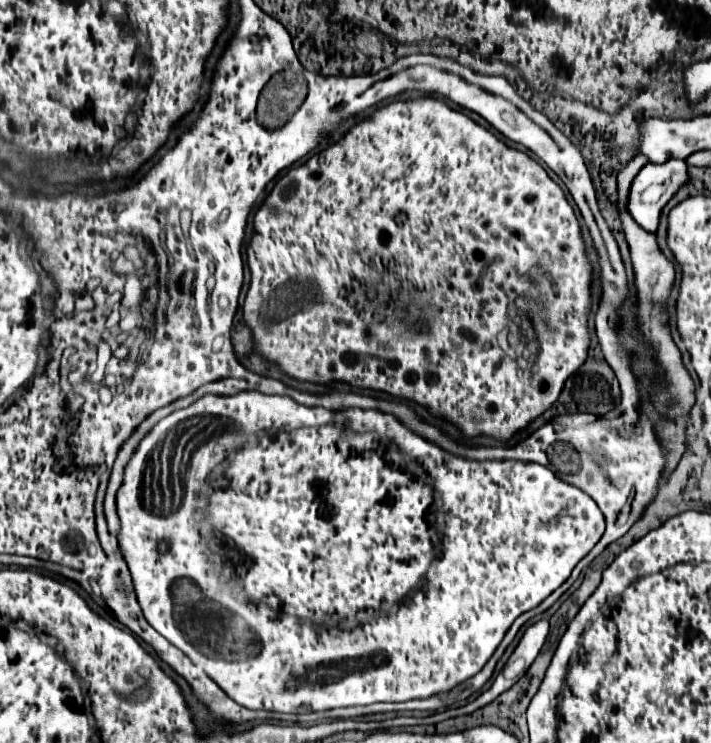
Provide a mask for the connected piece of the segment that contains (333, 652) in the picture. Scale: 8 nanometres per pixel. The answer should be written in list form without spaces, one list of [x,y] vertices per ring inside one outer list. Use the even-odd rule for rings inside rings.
[[[243,391],[243,393],[237,393],[237,395],[231,395],[231,397],[217,397],[217,395],[207,395],[207,397],[203,397],[203,399],[199,399],[199,401],[195,401],[195,403],[193,403],[193,405],[191,405],[191,407],[187,407],[187,409],[181,409],[181,411],[175,411],[175,413],[171,413],[171,415],[169,415],[169,417],[165,417],[165,419],[161,419],[161,421],[159,421],[159,423],[157,423],[157,425],[155,425],[155,427],[153,427],[153,429],[151,429],[151,431],[149,431],[149,433],[147,433],[147,437],[145,437],[145,439],[143,439],[143,441],[141,441],[141,443],[139,443],[139,447],[137,447],[137,451],[135,451],[135,453],[133,453],[133,457],[131,457],[131,461],[129,461],[129,465],[127,465],[127,469],[125,469],[125,477],[123,477],[123,485],[121,485],[121,489],[119,489],[119,495],[117,495],[117,513],[119,513],[119,519],[121,519],[121,531],[119,531],[119,545],[121,545],[121,551],[123,551],[123,557],[125,557],[125,561],[127,561],[127,565],[129,565],[129,571],[131,571],[131,577],[133,577],[133,583],[135,583],[135,593],[137,593],[137,599],[139,599],[139,605],[141,605],[141,609],[143,609],[143,615],[145,615],[145,619],[147,619],[147,621],[149,621],[149,625],[153,625],[153,629],[157,629],[157,631],[159,631],[159,633],[161,633],[161,635],[163,635],[163,637],[167,637],[167,641],[171,641],[171,643],[173,643],[173,645],[175,645],[175,647],[179,647],[179,649],[181,649],[181,651],[183,651],[183,653],[185,653],[185,655],[187,655],[187,657],[189,657],[189,659],[191,659],[191,661],[193,661],[193,663],[195,663],[195,665],[201,665],[201,667],[203,667],[203,669],[205,669],[205,673],[207,673],[207,675],[209,675],[209,677],[211,677],[211,679],[213,679],[213,681],[215,681],[215,683],[217,683],[217,685],[219,685],[219,687],[221,687],[221,689],[223,689],[223,691],[225,691],[225,693],[227,693],[227,695],[229,695],[229,697],[231,697],[231,699],[233,699],[233,701],[237,701],[237,703],[239,703],[239,705],[243,705],[243,707],[249,707],[249,709],[265,709],[265,711],[277,711],[277,713],[295,713],[295,709],[299,709],[299,713],[305,713],[305,711],[307,711],[307,709],[311,709],[311,711],[327,711],[327,709],[335,709],[335,707],[351,707],[351,705],[371,705],[371,703],[379,703],[379,701],[411,701],[411,699],[425,699],[425,697],[431,697],[431,695],[435,695],[435,693],[445,693],[445,691],[451,691],[451,689],[453,689],[453,687],[455,687],[455,685],[459,685],[459,683],[461,683],[461,681],[465,681],[465,679],[469,679],[469,677],[473,677],[473,675],[475,675],[475,673],[479,673],[479,669],[481,669],[481,667],[483,667],[483,665],[485,665],[485,663],[487,663],[487,661],[489,661],[489,657],[491,657],[491,655],[493,655],[493,653],[495,653],[495,649],[497,649],[497,647],[499,647],[499,643],[501,643],[501,639],[503,639],[503,637],[505,637],[505,633],[507,633],[507,629],[509,629],[509,627],[511,627],[511,623],[513,623],[513,621],[515,621],[515,619],[517,619],[517,617],[519,617],[519,615],[521,615],[521,613],[525,613],[525,611],[529,611],[529,609],[533,609],[533,607],[535,607],[535,605],[539,605],[539,603],[541,603],[541,601],[543,601],[543,597],[547,597],[547,593],[553,593],[553,591],[555,591],[555,589],[557,589],[557,587],[559,587],[559,585],[561,585],[561,583],[563,583],[563,581],[567,581],[567,577],[569,577],[569,575],[571,575],[571,571],[573,571],[573,567],[575,567],[575,565],[577,565],[577,563],[579,563],[579,561],[581,561],[581,559],[583,559],[583,557],[585,557],[585,555],[587,555],[587,553],[589,553],[589,551],[591,551],[591,549],[593,549],[593,547],[595,547],[595,543],[597,543],[597,541],[599,541],[599,539],[601,539],[601,537],[603,537],[603,533],[605,533],[605,517],[603,517],[603,513],[601,513],[601,509],[599,509],[599,507],[597,507],[597,503],[595,503],[595,501],[593,501],[593,499],[591,499],[591,497],[589,497],[589,495],[587,495],[587,493],[583,493],[583,491],[581,491],[581,489],[577,489],[577,487],[573,487],[573,485],[567,485],[567,483],[563,483],[563,481],[561,481],[561,479],[557,479],[557,477],[555,477],[555,475],[553,475],[553,473],[551,473],[551,471],[549,471],[549,469],[545,469],[545,467],[541,467],[541,465],[535,465],[535,463],[517,463],[517,461],[467,461],[467,459],[461,459],[461,457],[455,457],[455,455],[451,455],[451,453],[447,453],[447,451],[443,451],[443,449],[441,449],[441,447],[437,447],[437,445],[433,445],[433,443],[429,443],[429,441],[425,441],[425,439],[423,439],[423,437],[419,437],[419,435],[415,435],[415,433],[413,433],[413,431],[407,431],[407,429],[405,429],[405,427],[403,427],[403,425],[401,425],[401,423],[399,423],[399,420],[398,420],[398,419],[397,419],[397,418],[395,418],[395,417],[393,417],[393,415],[389,415],[389,414],[386,414],[386,413],[383,413],[383,412],[381,412],[381,411],[377,411],[377,410],[374,410],[374,409],[371,409],[371,410],[364,410],[364,411],[363,411],[363,410],[362,410],[362,409],[359,409],[359,408],[351,408],[351,409],[345,409],[345,410],[343,410],[343,411],[329,411],[329,410],[326,410],[326,409],[325,409],[325,408],[323,408],[323,407],[305,407],[305,406],[303,406],[303,405],[297,405],[297,403],[295,403],[295,401],[293,401],[293,399],[291,399],[291,397],[279,397],[279,395],[263,395],[263,393],[257,393],[257,391]],[[368,429],[371,429],[371,430],[373,430],[373,431],[375,431],[375,432],[377,432],[377,433],[378,433],[378,434],[379,434],[379,435],[380,435],[380,437],[381,437],[381,439],[382,439],[382,440],[383,440],[383,441],[382,441],[382,445],[381,445],[381,443],[379,443],[379,435],[377,435],[377,433],[367,433],[367,435],[363,435],[363,437],[347,437],[347,433],[349,433],[349,432],[353,432],[353,433],[359,433],[359,434],[363,434],[363,433],[364,433],[364,430],[368,430]],[[195,431],[197,431],[197,433],[199,433],[199,431],[201,431],[201,433],[203,433],[203,447],[201,447],[201,449],[199,449],[199,451],[201,451],[201,453],[199,453],[199,455],[203,455],[203,451],[205,451],[205,457],[203,457],[203,461],[201,461],[201,463],[205,463],[205,465],[207,465],[207,463],[209,463],[209,471],[211,471],[211,473],[209,473],[209,475],[205,475],[205,479],[199,479],[199,481],[189,481],[189,479],[187,479],[187,483],[185,483],[185,481],[183,481],[183,479],[181,479],[181,475],[179,475],[179,467],[169,467],[169,465],[167,465],[167,471],[165,471],[165,473],[163,473],[163,463],[161,463],[161,461],[163,461],[163,457],[161,457],[161,445],[163,445],[163,441],[167,441],[167,439],[169,439],[169,443],[171,443],[171,441],[173,441],[173,439],[181,439],[181,437],[179,437],[179,435],[185,435],[185,441],[189,441],[189,439],[191,439],[191,437],[193,437],[193,435],[195,435]],[[387,439],[390,439],[390,441],[391,441],[391,443],[395,443],[395,445],[397,445],[397,447],[399,447],[399,449],[401,449],[401,451],[403,451],[403,453],[405,453],[405,455],[409,455],[409,457],[411,457],[411,459],[417,459],[417,461],[419,461],[419,463],[421,463],[421,465],[423,465],[423,469],[425,469],[425,471],[427,471],[427,473],[429,473],[429,477],[431,477],[431,479],[433,479],[433,485],[427,485],[427,483],[421,483],[421,481],[417,481],[417,479],[415,479],[415,477],[413,477],[413,475],[411,475],[411,473],[409,473],[409,471],[407,471],[407,467],[405,467],[405,459],[403,459],[403,455],[401,455],[401,453],[399,453],[399,449],[397,449],[397,447],[395,447],[395,445],[393,445],[393,447],[383,447],[383,446],[387,446]],[[167,481],[169,481],[169,483],[171,483],[171,485],[173,485],[173,487],[175,487],[175,491],[177,491],[177,489],[185,489],[185,493],[187,493],[187,491],[191,491],[191,493],[197,493],[197,491],[199,491],[199,501],[203,501],[203,507],[199,507],[199,505],[197,505],[197,507],[195,507],[195,503],[193,503],[193,501],[191,501],[191,497],[189,497],[189,499],[183,499],[183,493],[181,493],[181,495],[179,495],[179,499],[177,499],[177,495],[173,495],[173,493],[171,493],[171,485],[167,485]],[[205,481],[209,481],[209,489],[207,489],[207,491],[205,491],[205,487],[203,487],[203,483],[205,483]],[[435,493],[439,493],[439,499],[441,499],[441,511],[445,511],[445,513],[447,513],[447,515],[445,515],[445,529],[443,529],[443,535],[441,535],[441,557],[439,557],[439,543],[435,543],[435,531],[433,531],[433,525],[431,525],[431,523],[429,523],[429,515],[431,515],[431,513],[433,513],[433,509],[431,509],[431,505],[433,505],[433,501],[435,501]],[[181,577],[187,577],[187,579],[191,579],[191,581],[193,581],[193,583],[195,583],[195,585],[197,585],[197,587],[199,587],[199,589],[201,589],[201,591],[203,591],[203,595],[207,595],[207,597],[211,597],[211,599],[213,599],[213,601],[219,601],[219,603],[221,603],[221,605],[223,605],[223,607],[225,607],[225,609],[231,609],[231,611],[233,611],[233,613],[239,613],[239,615],[243,615],[243,617],[245,617],[245,621],[247,621],[247,623],[249,623],[249,625],[251,625],[251,629],[255,629],[255,635],[257,635],[257,637],[259,637],[259,657],[247,657],[247,661],[223,661],[223,657],[207,657],[207,655],[203,655],[203,653],[201,653],[201,651],[199,651],[199,649],[195,649],[195,647],[193,647],[193,645],[191,645],[191,643],[189,643],[189,641],[187,641],[187,639],[185,639],[185,637],[183,637],[183,633],[181,633],[181,631],[179,631],[179,629],[177,629],[177,627],[175,627],[175,621],[173,621],[173,597],[171,597],[171,583],[173,583],[173,581],[175,581],[175,579],[181,579]]]

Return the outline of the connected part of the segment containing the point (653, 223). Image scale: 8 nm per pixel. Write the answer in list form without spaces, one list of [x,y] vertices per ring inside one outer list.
[[[671,159],[665,163],[649,163],[645,165],[639,175],[635,177],[633,185],[631,185],[631,199],[629,199],[629,213],[633,215],[633,219],[643,225],[643,229],[655,233],[659,227],[659,215],[661,209],[669,203],[669,199],[689,181],[689,173],[687,173],[687,163],[679,161],[679,159]]]

